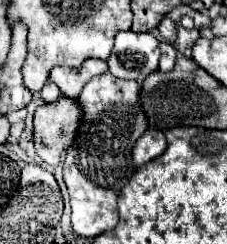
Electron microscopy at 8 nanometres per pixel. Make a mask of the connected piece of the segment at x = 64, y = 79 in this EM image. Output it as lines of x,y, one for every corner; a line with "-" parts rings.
90,59
86,63
82,63
78,69
70,69
70,67
54,67
50,73
50,79
60,87
62,95
76,99
82,91
82,87
98,75
108,73
108,65
106,61
100,59

